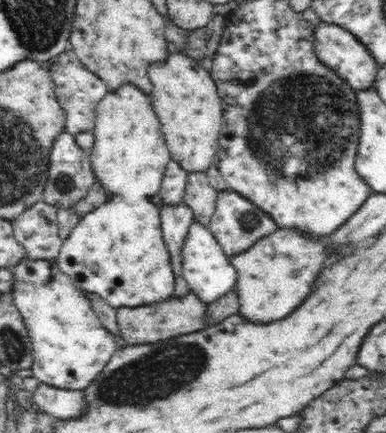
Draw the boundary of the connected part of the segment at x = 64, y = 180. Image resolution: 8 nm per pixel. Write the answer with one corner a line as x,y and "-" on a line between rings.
64,130
57,136
48,159
48,178
44,184
43,201
59,209
75,205
96,182
89,154
77,144
73,133

